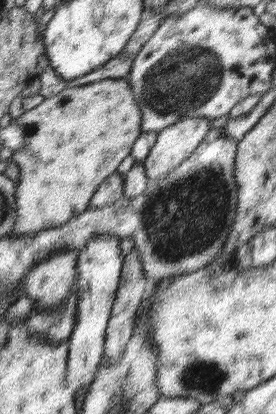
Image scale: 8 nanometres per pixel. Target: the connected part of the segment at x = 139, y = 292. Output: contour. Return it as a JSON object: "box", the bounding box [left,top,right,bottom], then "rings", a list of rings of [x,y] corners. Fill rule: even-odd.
{"box":[104,249,149,364],"rings":[[[134,249],[124,257],[121,281],[119,282],[115,301],[111,308],[111,315],[107,322],[104,341],[104,359],[106,364],[116,364],[120,360],[135,325],[137,308],[143,296],[148,292],[148,287],[149,283],[142,271],[142,257],[138,250]]]}

